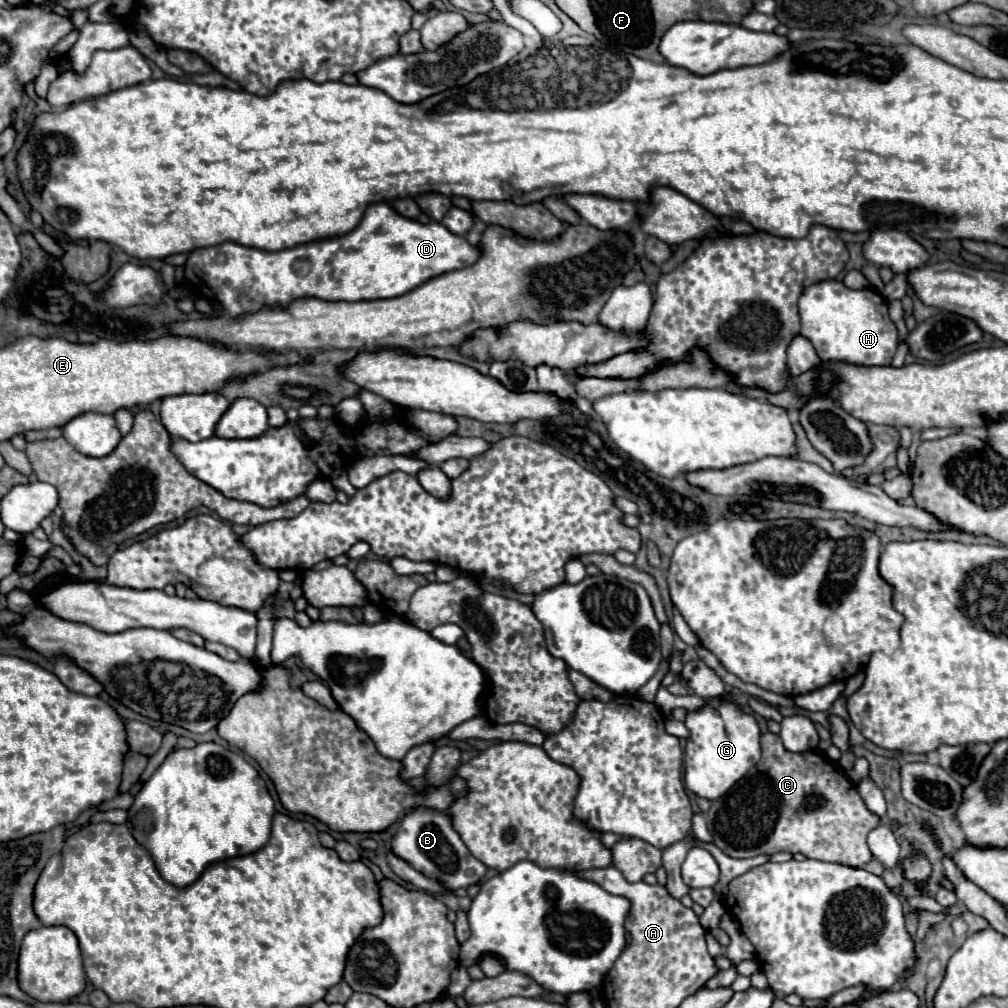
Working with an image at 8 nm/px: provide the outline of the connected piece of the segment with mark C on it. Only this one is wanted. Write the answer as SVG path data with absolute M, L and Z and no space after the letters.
M764 733L760 743L762 759L724 797L712 801L712 807L706 813L706 823L714 845L734 859L788 851L792 855L800 853L808 859L846 863L852 867L862 867L868 863L872 859L872 853L866 845L866 835L880 821L870 813L864 799L856 791L856 785L848 781L842 771L832 767L820 753L790 753L774 733Z

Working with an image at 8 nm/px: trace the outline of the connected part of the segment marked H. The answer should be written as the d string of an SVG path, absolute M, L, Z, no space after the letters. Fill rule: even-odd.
M822 281L808 287L800 301L802 331L822 361L852 361L852 365L890 365L898 331L888 317L888 303L874 291L848 289L842 281Z

